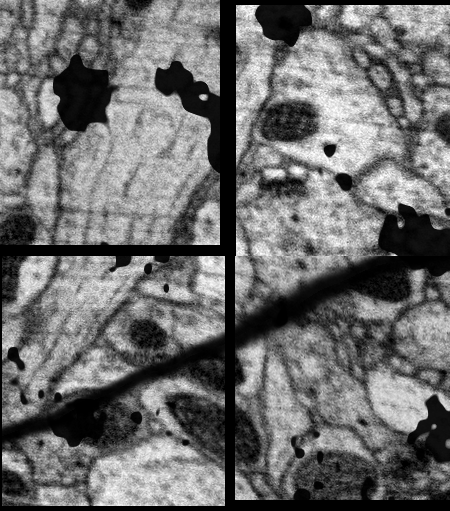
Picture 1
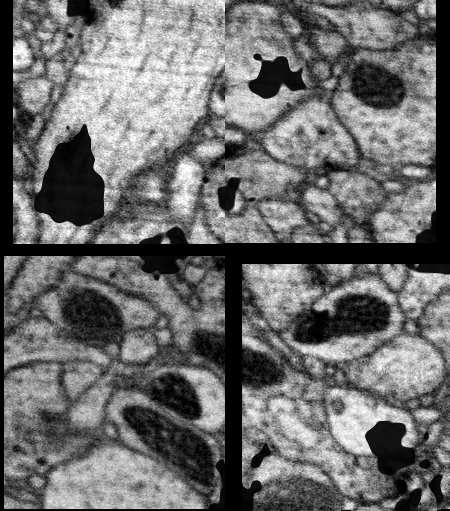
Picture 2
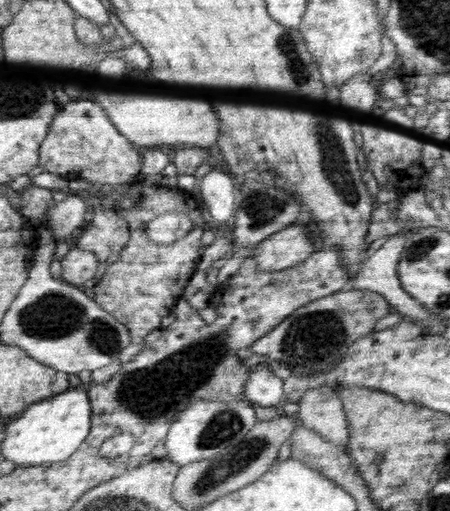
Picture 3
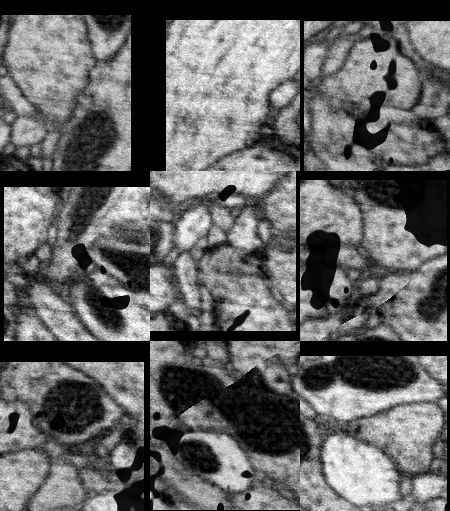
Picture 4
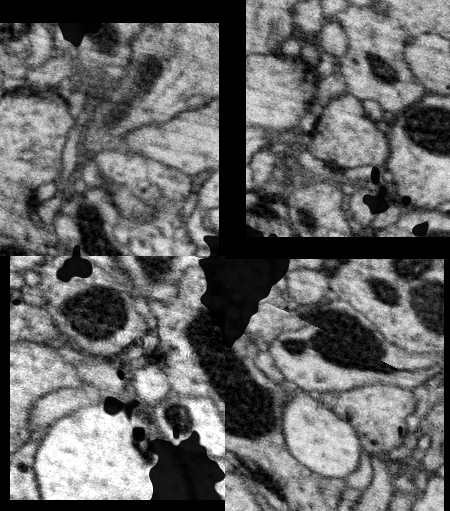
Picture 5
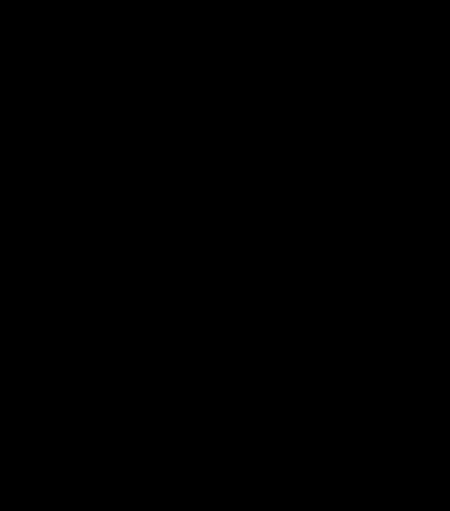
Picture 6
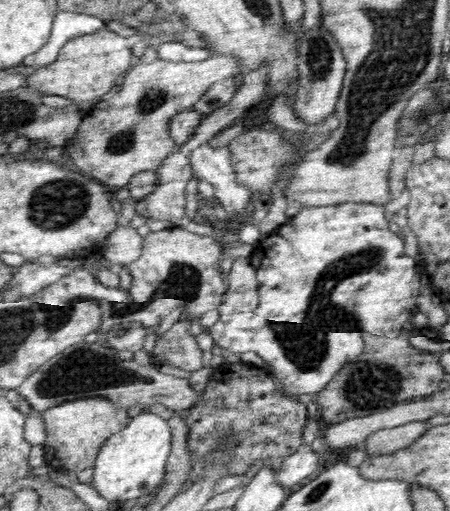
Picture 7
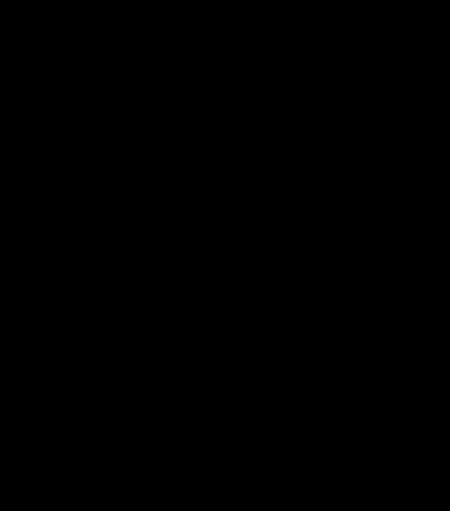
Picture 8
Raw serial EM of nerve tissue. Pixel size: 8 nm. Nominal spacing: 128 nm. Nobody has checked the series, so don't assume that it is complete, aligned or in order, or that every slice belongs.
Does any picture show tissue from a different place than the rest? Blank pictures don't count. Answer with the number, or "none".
none

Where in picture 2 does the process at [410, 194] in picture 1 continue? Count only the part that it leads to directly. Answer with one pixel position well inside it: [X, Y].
[310, 137]

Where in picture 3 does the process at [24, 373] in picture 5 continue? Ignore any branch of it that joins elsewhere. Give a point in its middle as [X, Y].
[418, 448]

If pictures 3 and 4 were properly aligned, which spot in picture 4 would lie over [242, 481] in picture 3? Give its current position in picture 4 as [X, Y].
[176, 500]

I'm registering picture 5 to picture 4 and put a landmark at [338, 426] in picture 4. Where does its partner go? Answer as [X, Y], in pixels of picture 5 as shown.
[314, 402]

